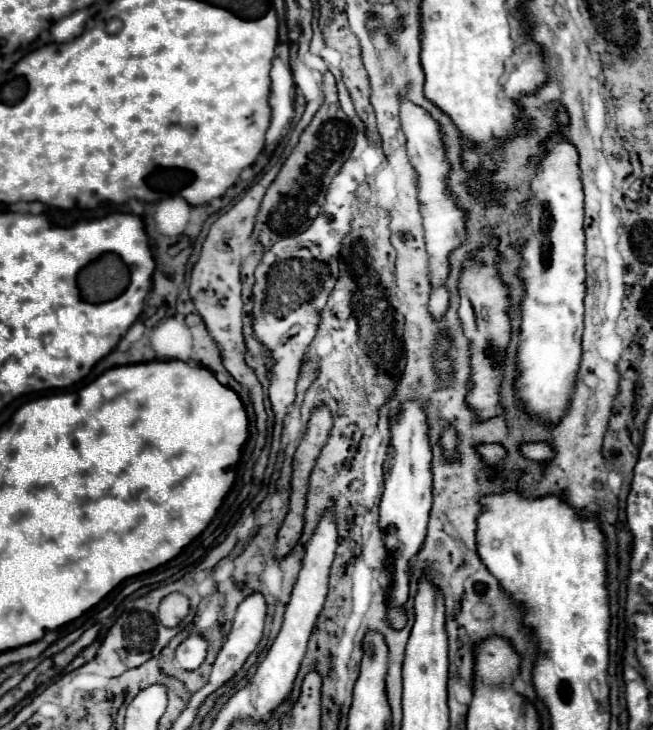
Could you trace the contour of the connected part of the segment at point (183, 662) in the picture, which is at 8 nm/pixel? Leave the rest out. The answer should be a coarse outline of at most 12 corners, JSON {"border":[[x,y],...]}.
{"border":[[189,635],[175,651],[179,665],[197,669],[207,655],[207,641]]}

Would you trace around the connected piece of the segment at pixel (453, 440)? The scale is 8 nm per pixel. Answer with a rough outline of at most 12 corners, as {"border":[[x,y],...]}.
{"border":[[445,429],[441,445],[445,457],[455,455],[457,435],[453,429]]}

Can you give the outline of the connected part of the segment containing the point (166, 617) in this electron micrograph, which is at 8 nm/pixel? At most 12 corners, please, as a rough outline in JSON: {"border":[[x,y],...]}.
{"border":[[169,593],[159,605],[159,619],[175,627],[189,613],[183,593]]}

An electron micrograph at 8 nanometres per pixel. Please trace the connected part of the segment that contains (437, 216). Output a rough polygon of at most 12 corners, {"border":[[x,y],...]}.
{"border":[[401,103],[407,155],[419,175],[429,251],[431,313],[447,307],[447,253],[463,239],[463,211],[445,189],[439,125]]}

